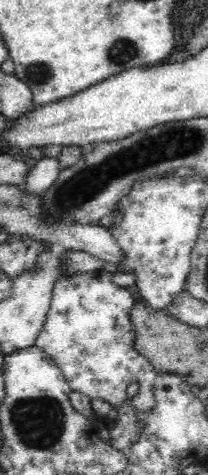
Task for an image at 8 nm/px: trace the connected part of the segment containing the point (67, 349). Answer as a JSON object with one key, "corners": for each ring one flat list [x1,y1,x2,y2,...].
{"corners":[[101,269,67,279,61,278,53,289,50,309,35,346,41,348,61,368,72,391,81,392,90,400,105,400,111,404,112,409,118,408,126,400,128,384,139,382,141,390,133,407,148,412,154,407,154,380,158,373,149,359,136,350,136,328,129,318,130,310,135,306,133,293,113,283,112,275]]}

